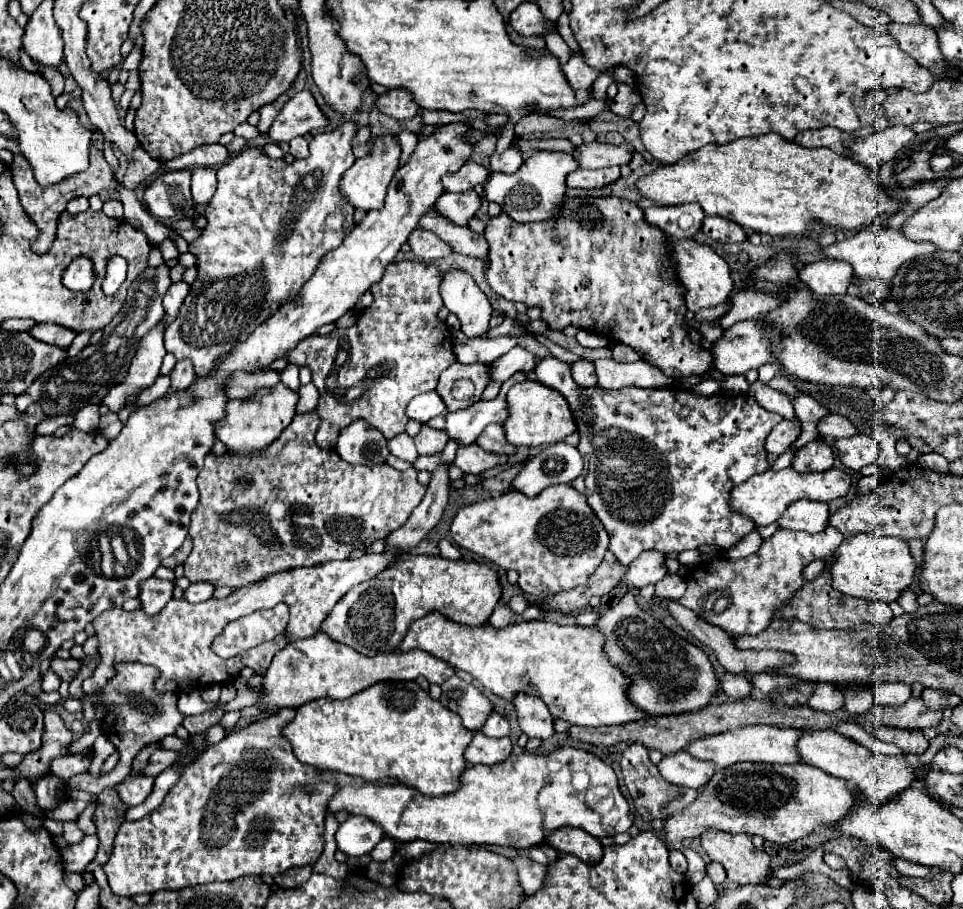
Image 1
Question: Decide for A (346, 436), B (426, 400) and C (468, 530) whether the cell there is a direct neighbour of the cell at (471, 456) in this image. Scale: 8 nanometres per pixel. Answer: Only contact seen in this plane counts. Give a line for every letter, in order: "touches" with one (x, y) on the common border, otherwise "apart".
A: apart
B: apart
C: apart

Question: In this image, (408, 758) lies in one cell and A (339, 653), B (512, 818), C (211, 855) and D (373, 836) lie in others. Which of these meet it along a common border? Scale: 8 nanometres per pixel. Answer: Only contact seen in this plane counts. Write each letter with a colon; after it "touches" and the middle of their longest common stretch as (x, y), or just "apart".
A: touches (356, 692)
B: touches (435, 796)
C: touches (291, 745)
D: apart

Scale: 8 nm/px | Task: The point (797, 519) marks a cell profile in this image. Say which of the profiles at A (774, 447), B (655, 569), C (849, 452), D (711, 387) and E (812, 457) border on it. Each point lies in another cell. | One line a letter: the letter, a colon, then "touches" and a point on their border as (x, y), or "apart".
A: apart
B: apart
C: apart
D: apart
E: apart

